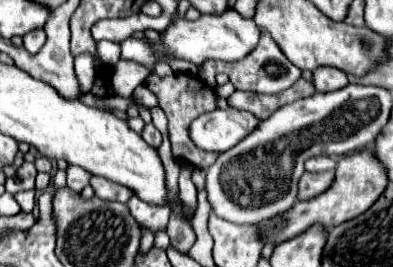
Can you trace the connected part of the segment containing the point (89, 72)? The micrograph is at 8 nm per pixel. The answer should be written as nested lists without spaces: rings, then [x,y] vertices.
[[[83,53],[75,57],[74,70],[81,91],[84,93],[90,92],[96,75],[92,55]]]

